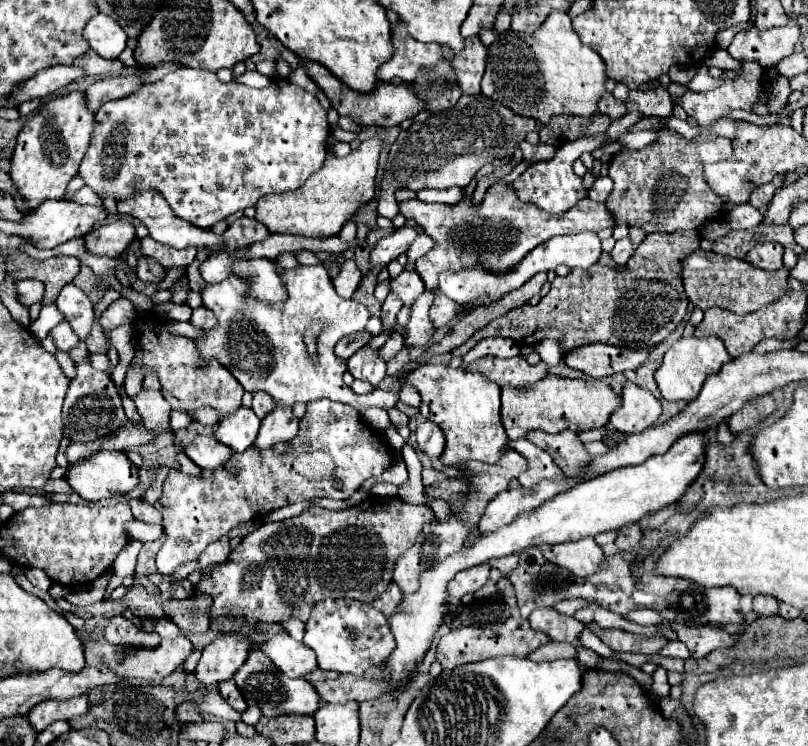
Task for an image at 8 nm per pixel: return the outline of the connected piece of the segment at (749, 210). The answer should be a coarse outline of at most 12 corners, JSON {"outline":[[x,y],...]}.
{"outline":[[740,204],[728,214],[732,230],[752,230],[762,214],[750,204]]}

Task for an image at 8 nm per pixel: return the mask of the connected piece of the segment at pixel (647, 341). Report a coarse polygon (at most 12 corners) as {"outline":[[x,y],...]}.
{"outline":[[698,230],[648,234],[624,272],[556,276],[536,306],[492,320],[518,346],[654,348],[690,302]]}

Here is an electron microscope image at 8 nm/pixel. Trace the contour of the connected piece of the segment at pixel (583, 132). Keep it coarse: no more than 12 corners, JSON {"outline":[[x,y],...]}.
{"outline":[[604,114],[554,116],[542,126],[540,142],[560,148],[580,136],[606,132]]}

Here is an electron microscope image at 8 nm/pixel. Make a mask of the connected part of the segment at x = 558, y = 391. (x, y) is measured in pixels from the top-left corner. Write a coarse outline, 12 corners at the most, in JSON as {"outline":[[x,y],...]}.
{"outline":[[600,380],[502,388],[510,440],[606,426],[622,398]]}

